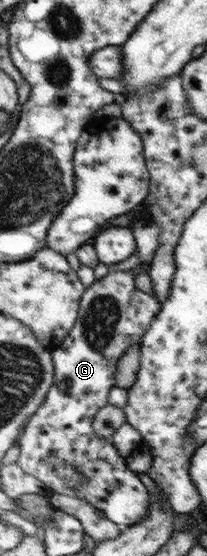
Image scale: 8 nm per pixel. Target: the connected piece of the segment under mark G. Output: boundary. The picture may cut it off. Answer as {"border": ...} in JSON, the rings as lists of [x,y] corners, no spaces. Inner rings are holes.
{"border":[[[115,271],[108,273],[102,279],[94,281],[93,285],[84,294],[80,318],[73,328],[72,334],[67,340],[54,351],[56,360],[56,380],[52,386],[44,406],[32,416],[32,419],[24,428],[25,434],[21,436],[19,444],[23,445],[19,467],[23,467],[27,474],[39,478],[45,485],[48,493],[59,493],[73,496],[105,511],[105,515],[121,526],[126,528],[133,523],[149,518],[148,489],[142,484],[135,473],[128,466],[127,458],[120,454],[111,438],[97,436],[94,422],[100,410],[109,406],[110,395],[117,387],[117,371],[121,357],[134,345],[140,344],[148,328],[152,326],[154,319],[160,314],[159,304],[151,294],[135,288],[135,276],[129,271]],[[59,463],[73,463],[77,467],[84,468],[85,484],[78,487],[69,484],[61,474],[55,470]]]}

